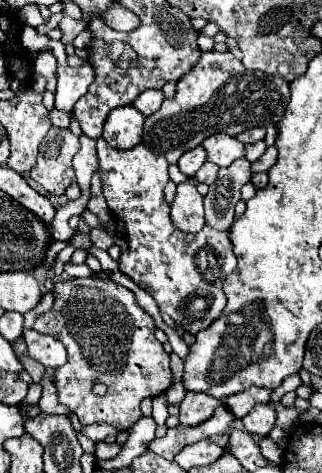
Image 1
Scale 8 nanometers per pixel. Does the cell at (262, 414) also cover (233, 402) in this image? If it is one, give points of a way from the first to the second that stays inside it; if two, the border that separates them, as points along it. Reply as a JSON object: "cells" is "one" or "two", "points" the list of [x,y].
{"cells":"two","points":[[240,420],[243,419],[245,415],[248,415],[249,411],[252,411],[254,406],[257,406],[261,403],[270,403]]}

